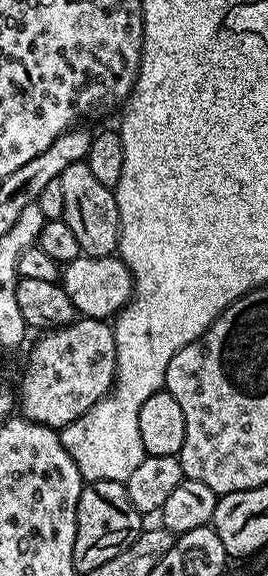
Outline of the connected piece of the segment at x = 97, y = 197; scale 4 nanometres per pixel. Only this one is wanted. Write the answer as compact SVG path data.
M86 160L65 167L59 182L65 198L65 211L61 219L69 223L73 230L80 254L84 257L112 256L119 247L119 208L114 192L95 178Z

